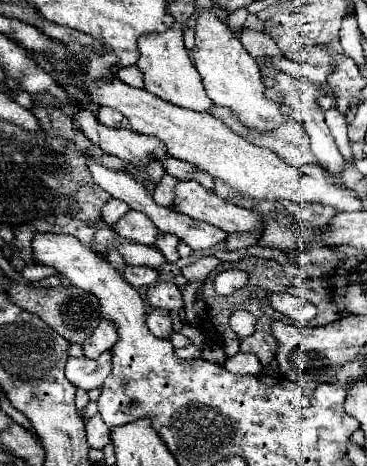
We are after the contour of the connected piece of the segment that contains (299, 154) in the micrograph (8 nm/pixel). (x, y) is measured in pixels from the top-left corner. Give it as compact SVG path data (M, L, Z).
M280 104L280 111L286 116L288 126L284 126L284 130L266 134L264 138L252 138L252 142L256 142L258 146L264 146L264 148L270 148L284 162L288 162L292 166L314 164L316 158L312 158L312 152L308 150L308 136L304 134L304 128L298 122L292 122L288 106Z

